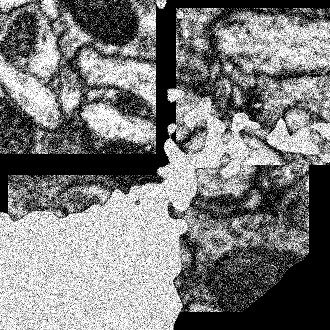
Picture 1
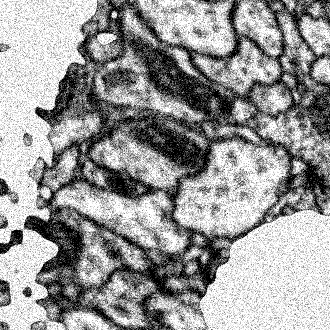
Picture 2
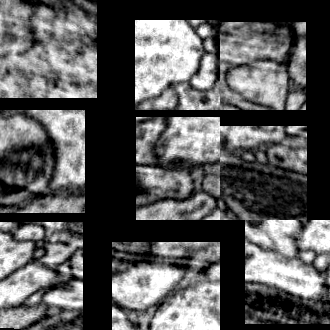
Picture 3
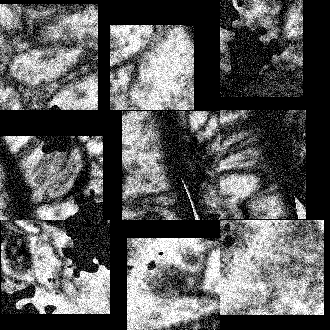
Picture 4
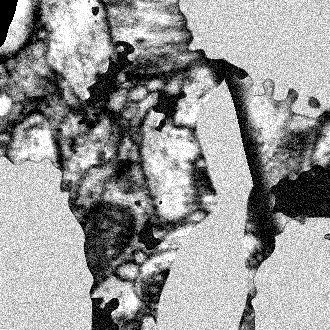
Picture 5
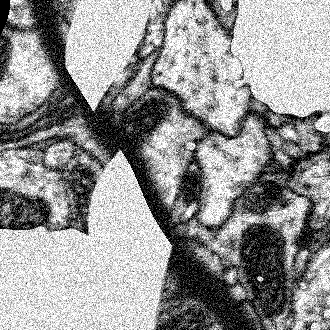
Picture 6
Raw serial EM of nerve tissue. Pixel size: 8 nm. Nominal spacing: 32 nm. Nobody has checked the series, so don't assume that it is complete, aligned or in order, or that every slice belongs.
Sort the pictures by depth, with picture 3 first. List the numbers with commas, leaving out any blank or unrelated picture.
3, 4, 1, 2, 5, 6

